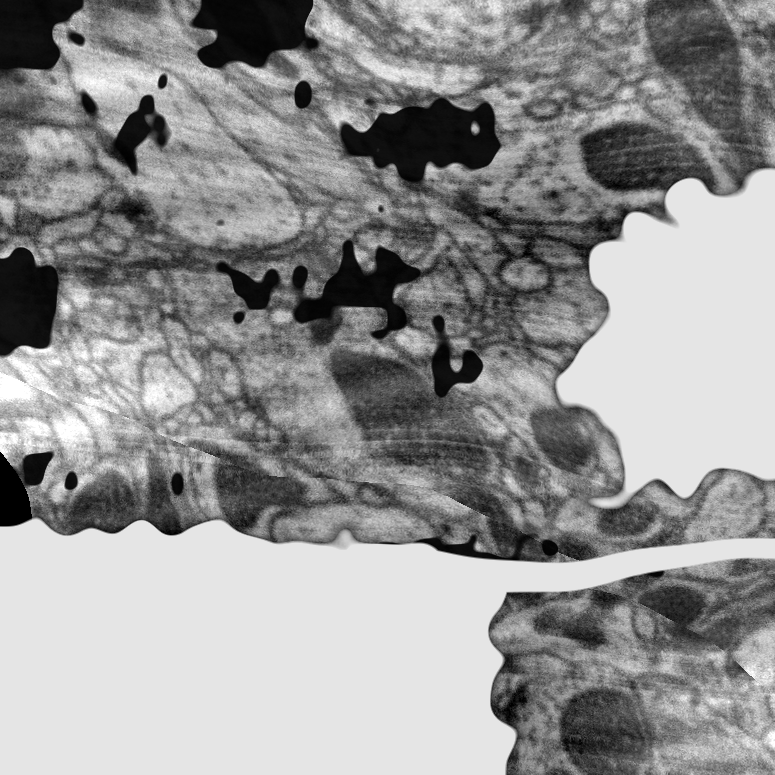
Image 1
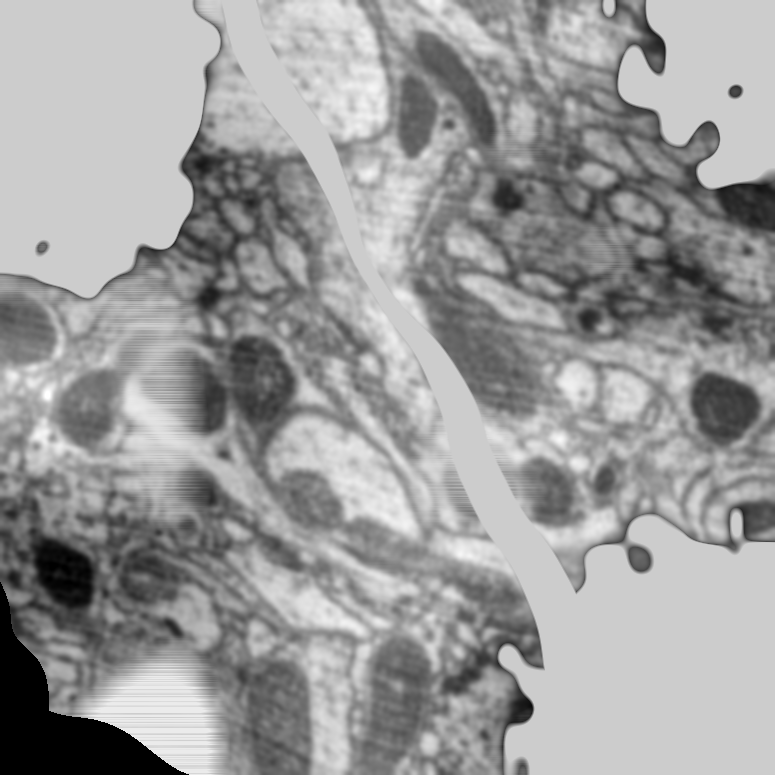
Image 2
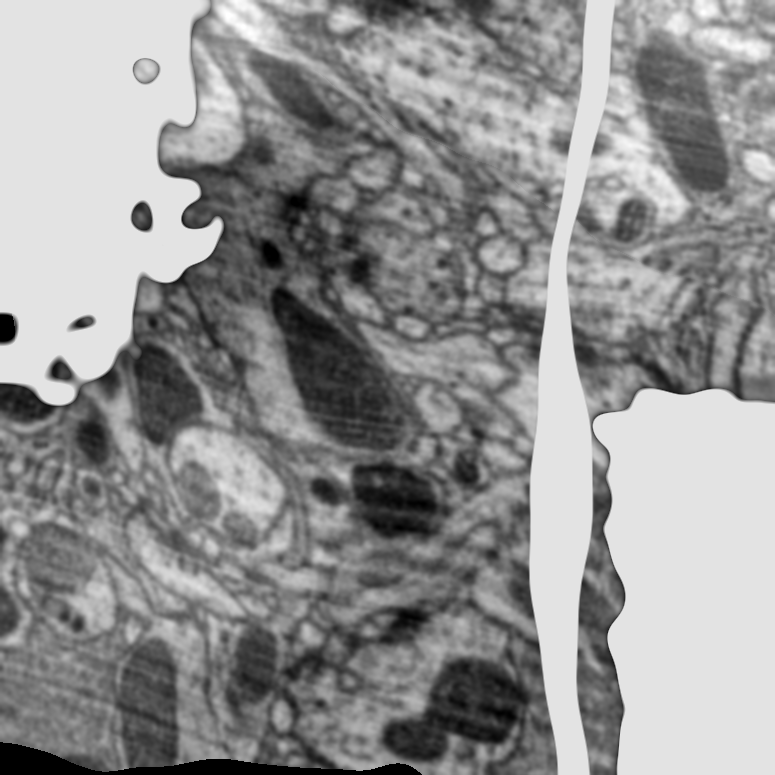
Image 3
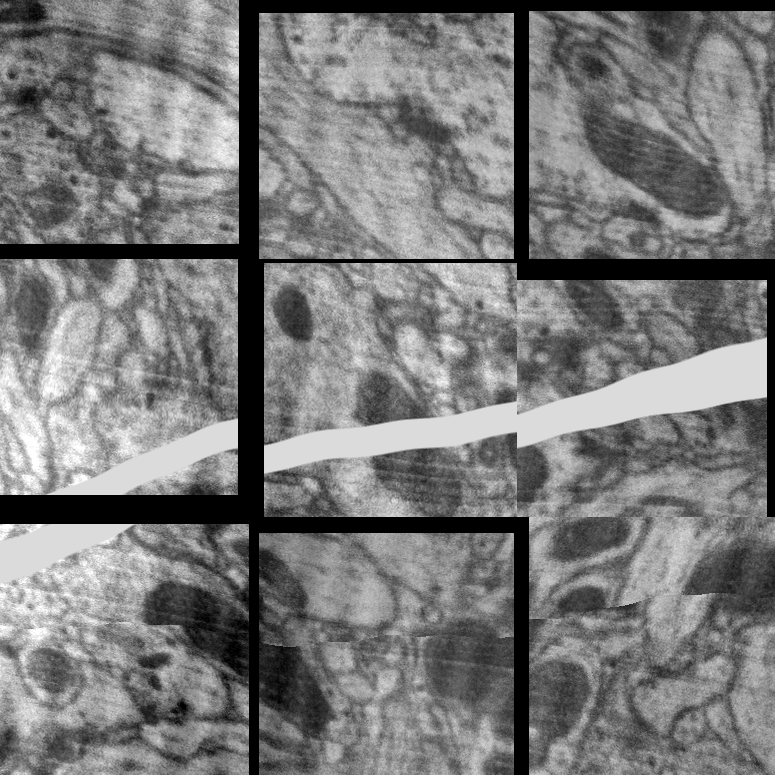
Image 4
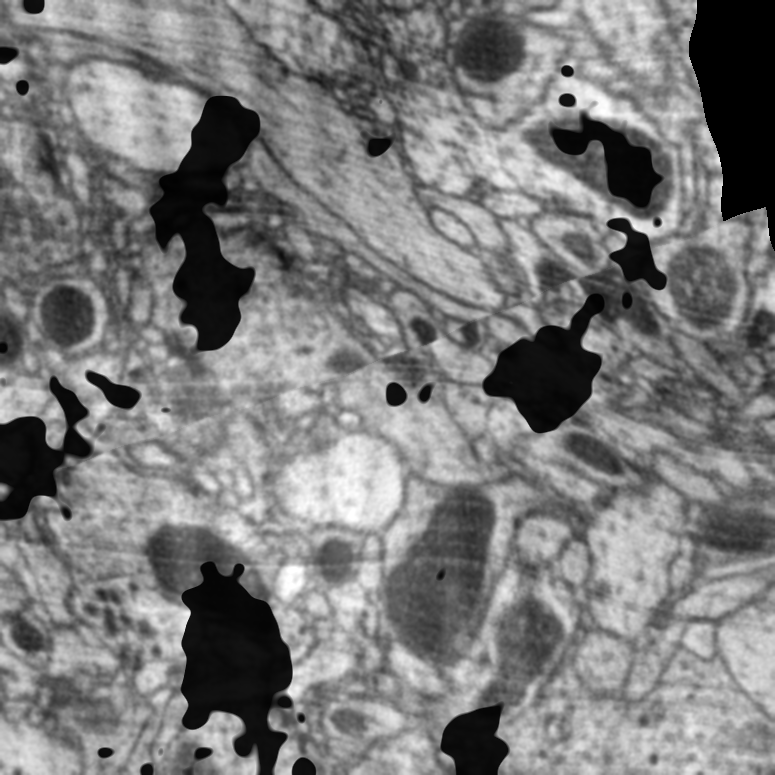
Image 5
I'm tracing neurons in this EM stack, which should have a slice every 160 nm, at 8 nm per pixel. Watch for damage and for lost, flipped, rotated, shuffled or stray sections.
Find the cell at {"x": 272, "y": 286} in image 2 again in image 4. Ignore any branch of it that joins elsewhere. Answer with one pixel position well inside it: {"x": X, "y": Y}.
{"x": 73, "y": 343}

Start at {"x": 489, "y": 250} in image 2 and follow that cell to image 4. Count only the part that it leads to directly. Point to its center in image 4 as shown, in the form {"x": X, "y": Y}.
{"x": 413, "y": 347}

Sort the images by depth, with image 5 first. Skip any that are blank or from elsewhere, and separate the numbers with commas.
5, 4, 1, 3, 2

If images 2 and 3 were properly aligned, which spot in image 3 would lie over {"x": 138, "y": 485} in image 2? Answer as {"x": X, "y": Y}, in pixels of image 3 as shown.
{"x": 57, "y": 455}

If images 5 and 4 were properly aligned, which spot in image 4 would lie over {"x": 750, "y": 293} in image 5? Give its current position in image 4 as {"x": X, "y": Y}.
{"x": 747, "y": 292}

